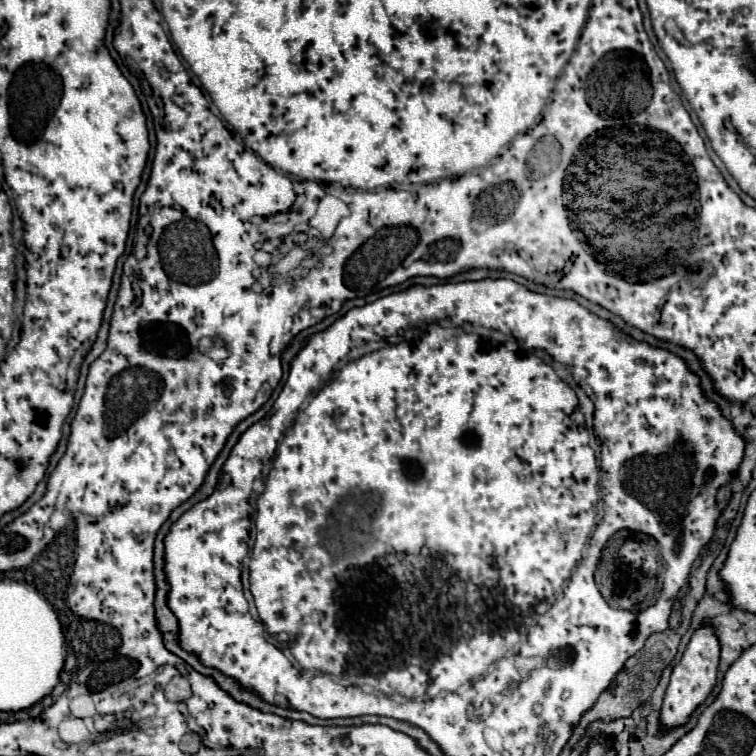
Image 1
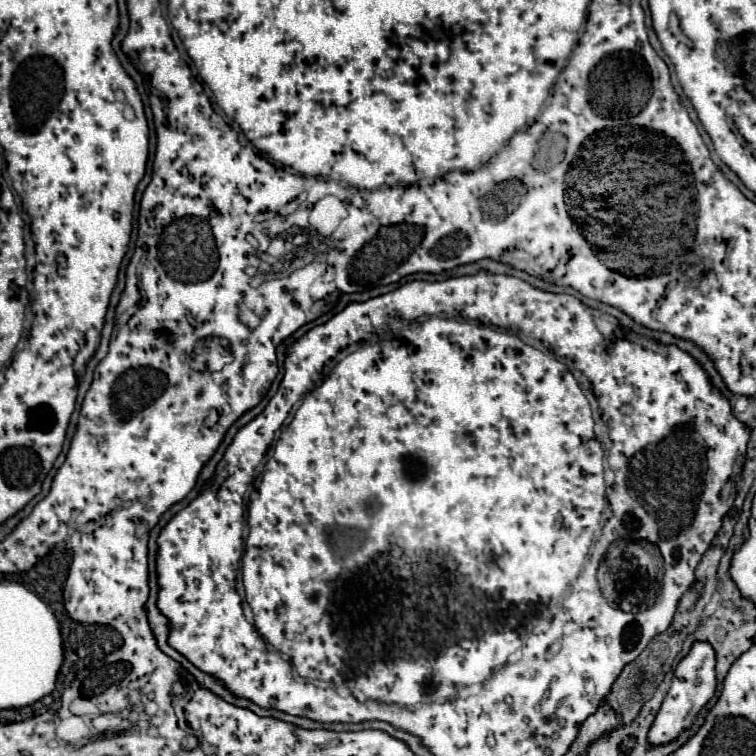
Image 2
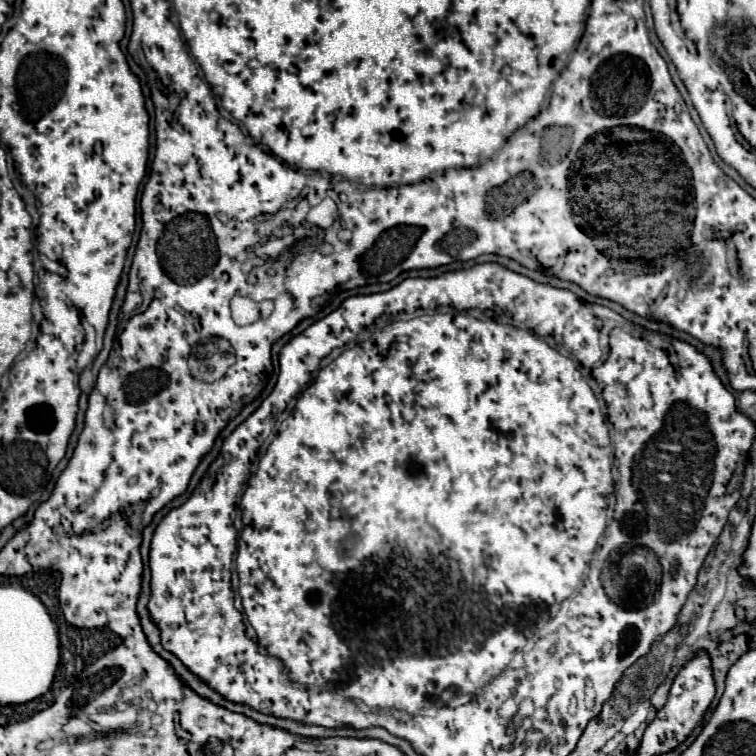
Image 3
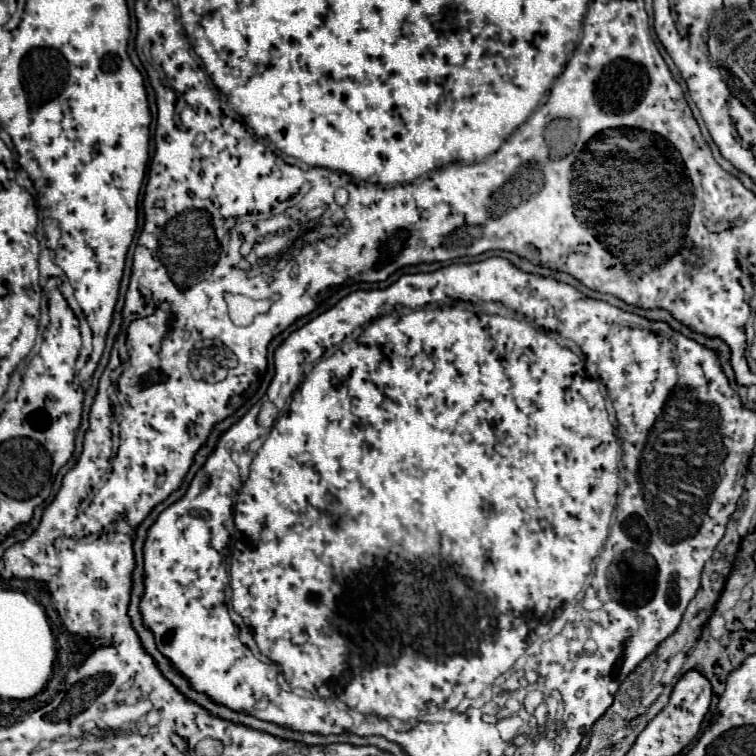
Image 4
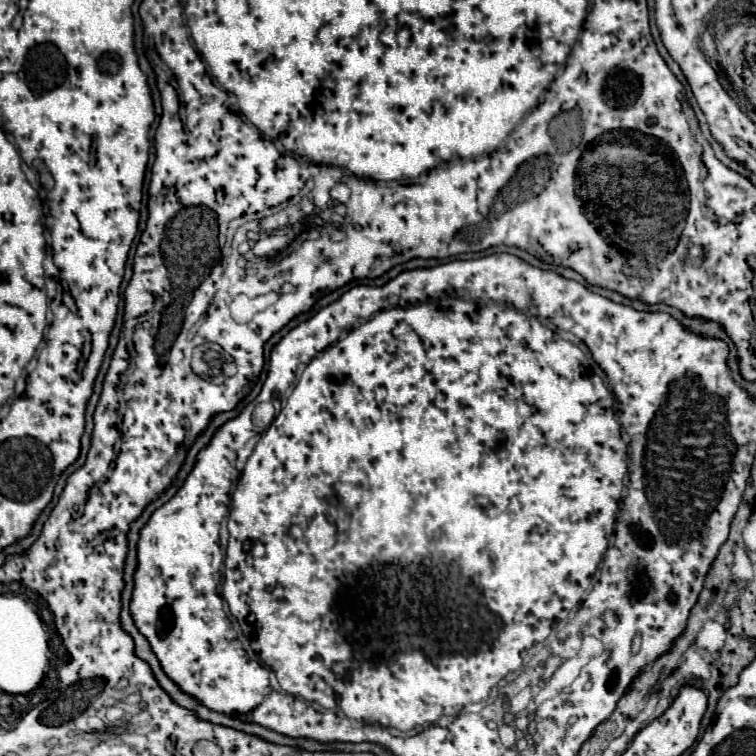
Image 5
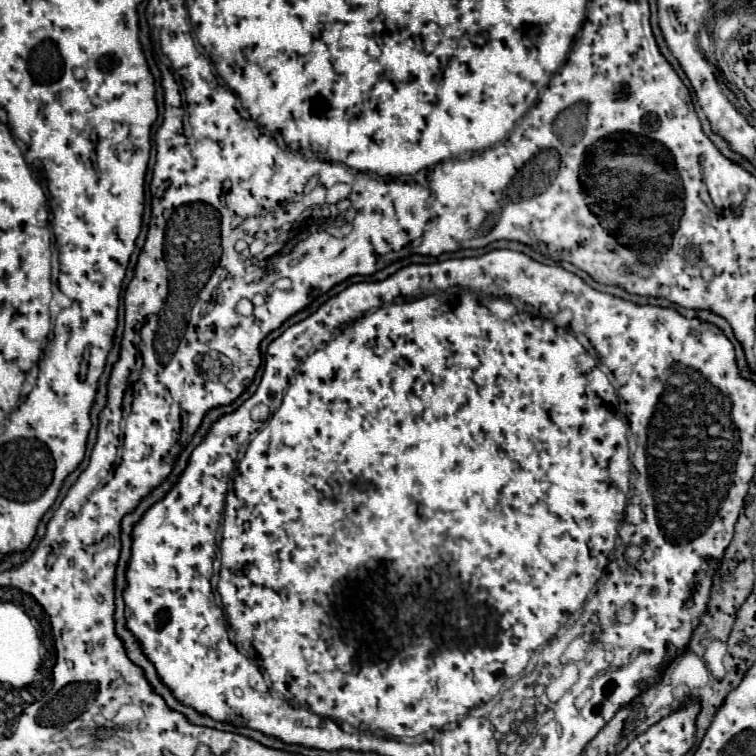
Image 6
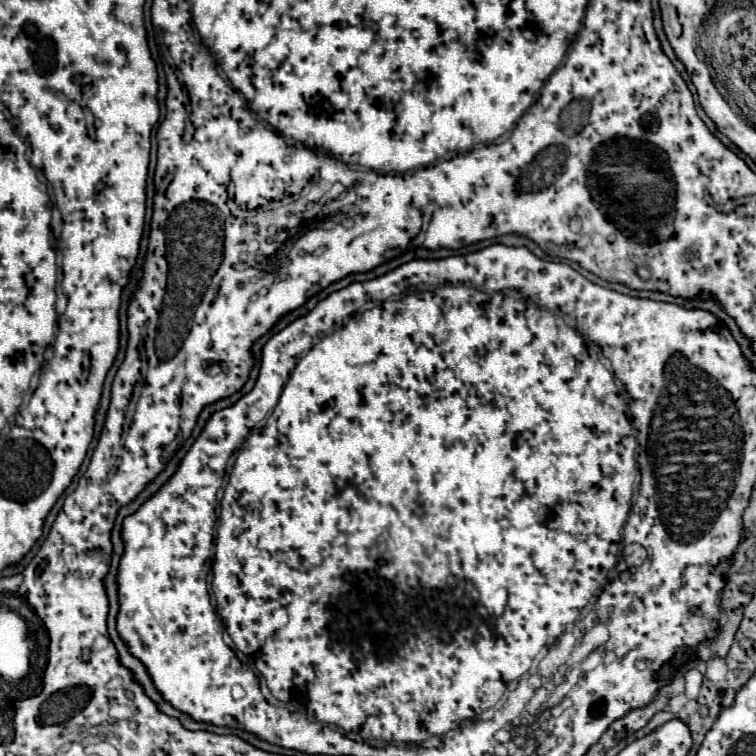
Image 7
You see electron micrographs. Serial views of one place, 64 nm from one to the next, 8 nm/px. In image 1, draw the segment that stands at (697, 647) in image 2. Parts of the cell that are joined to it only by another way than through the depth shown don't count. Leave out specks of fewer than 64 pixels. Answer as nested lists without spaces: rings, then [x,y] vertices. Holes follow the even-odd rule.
[[[706,626],[696,630],[690,644],[686,646],[686,652],[684,652],[682,660],[672,670],[670,684],[668,684],[664,704],[662,704],[662,710],[660,710],[660,728],[662,728],[662,732],[668,732],[676,726],[686,724],[690,720],[692,712],[710,696],[710,692],[716,684],[718,656],[720,656],[720,648],[718,648],[718,640],[716,640],[714,632],[710,632],[710,628],[706,628]]]

